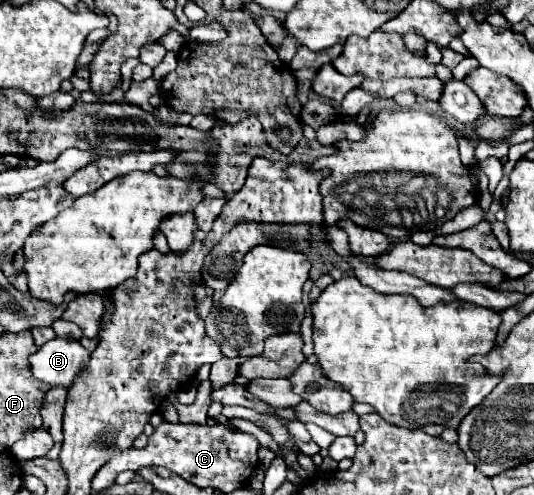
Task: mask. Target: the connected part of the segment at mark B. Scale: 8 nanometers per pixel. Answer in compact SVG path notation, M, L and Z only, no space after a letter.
M54 337L38 347L36 353L30 355L30 365L34 377L48 385L64 385L70 387L72 379L80 373L90 353L76 339Z

